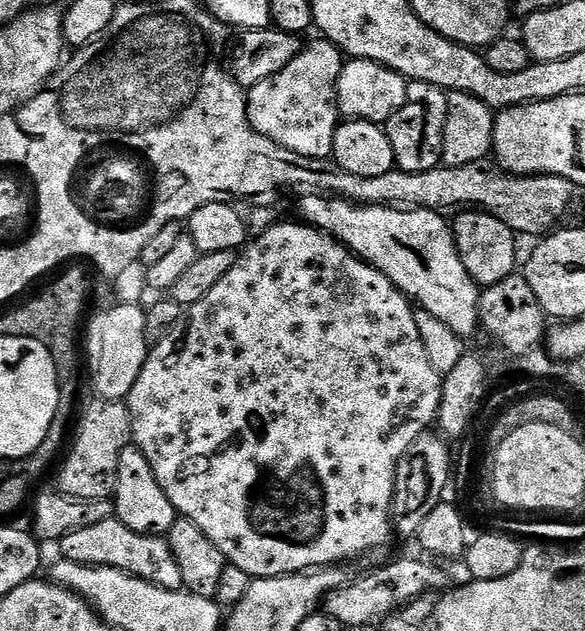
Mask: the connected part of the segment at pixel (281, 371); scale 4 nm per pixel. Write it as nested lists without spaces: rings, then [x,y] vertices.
[[[277,221],[272,227],[260,232],[256,236],[257,240],[254,243],[252,240],[238,254],[235,265],[229,270],[227,277],[223,277],[223,281],[219,281],[219,285],[215,285],[215,289],[211,289],[211,293],[207,293],[207,297],[203,297],[203,301],[195,301],[195,305],[188,307],[182,314],[181,320],[175,325],[175,329],[171,329],[171,333],[167,333],[167,337],[152,344],[149,356],[146,357],[143,369],[139,373],[127,400],[129,416],[131,417],[132,442],[147,457],[163,493],[167,493],[171,505],[175,505],[178,516],[182,519],[195,521],[195,525],[199,525],[199,529],[203,529],[203,533],[207,533],[207,537],[211,537],[211,541],[215,541],[217,548],[225,554],[226,560],[232,566],[243,569],[243,573],[252,575],[254,579],[293,575],[296,571],[306,571],[312,567],[341,565],[349,561],[345,559],[357,559],[360,555],[367,554],[368,551],[377,551],[380,547],[387,546],[389,538],[394,538],[395,535],[391,508],[393,506],[393,486],[397,476],[397,463],[405,456],[407,449],[411,449],[413,442],[434,426],[437,410],[441,404],[443,376],[437,372],[435,365],[431,365],[431,361],[427,358],[427,349],[423,349],[423,337],[419,337],[419,325],[415,325],[415,317],[413,316],[414,304],[382,271],[377,271],[371,264],[358,259],[349,248],[344,247],[340,241],[334,239],[328,231],[320,231],[319,228],[311,227],[304,221],[296,222],[281,223],[281,221]]]

